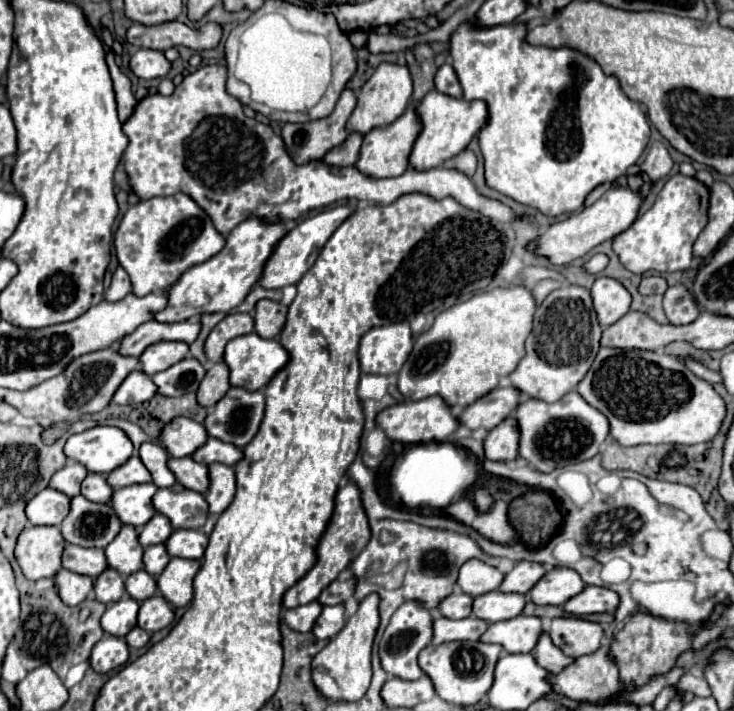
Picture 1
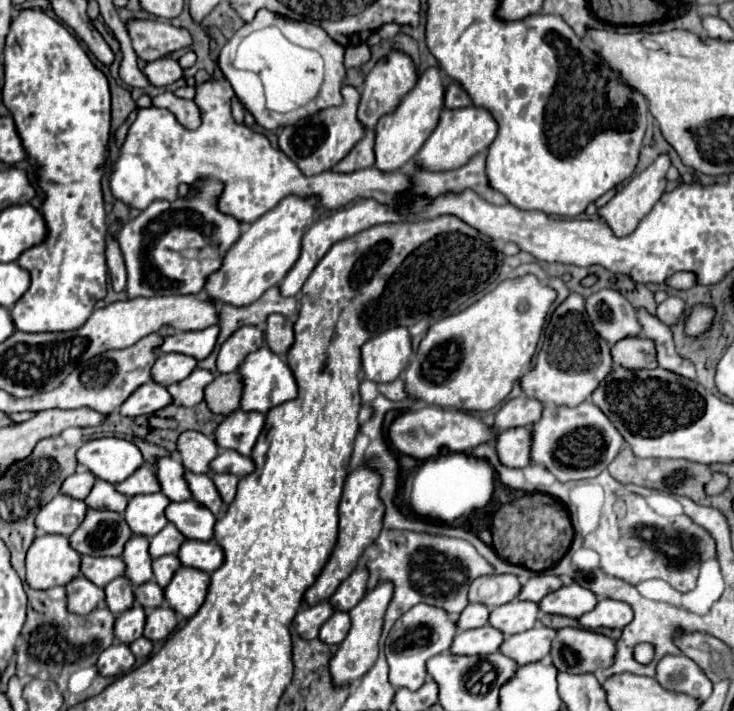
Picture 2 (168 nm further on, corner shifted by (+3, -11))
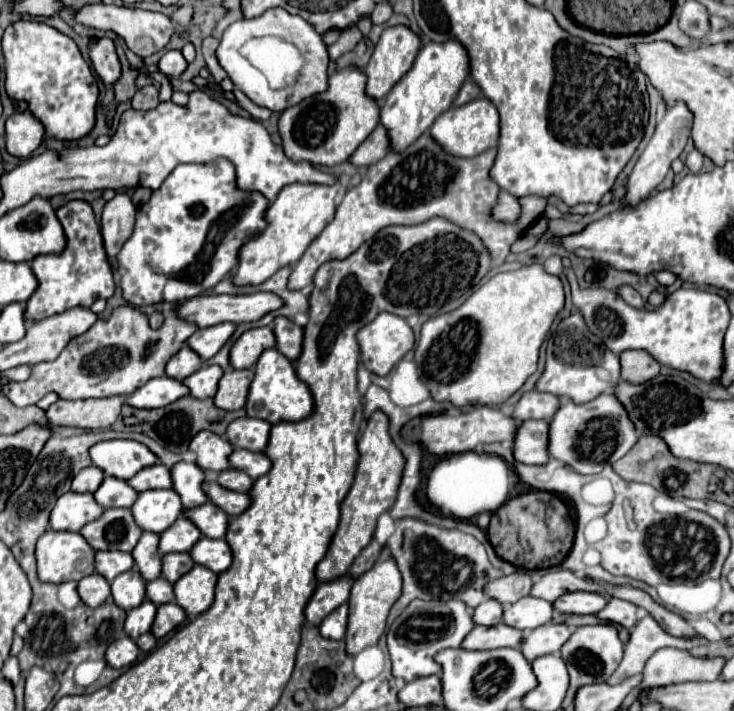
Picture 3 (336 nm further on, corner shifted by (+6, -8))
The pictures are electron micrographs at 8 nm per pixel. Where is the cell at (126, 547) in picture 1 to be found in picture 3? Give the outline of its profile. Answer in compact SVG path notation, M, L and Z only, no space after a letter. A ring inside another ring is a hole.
M144 531L140 541L136 543L136 549L132 549L134 563L142 575L144 581L158 579L162 573L162 563L160 563L160 553L158 553L158 535Z

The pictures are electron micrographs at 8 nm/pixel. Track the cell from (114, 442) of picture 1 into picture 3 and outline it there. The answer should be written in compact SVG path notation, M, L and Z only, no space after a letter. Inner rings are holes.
M110 439L92 445L88 451L92 465L100 467L106 475L128 481L140 469L150 467L158 457L142 443L128 439Z

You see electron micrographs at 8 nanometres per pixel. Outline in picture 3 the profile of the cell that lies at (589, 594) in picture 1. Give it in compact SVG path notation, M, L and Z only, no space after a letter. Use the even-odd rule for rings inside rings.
M612 597L608 599L608 605L600 613L596 613L596 617L600 617L600 621L604 623L618 623L630 629L636 623L636 605L632 605L630 601Z

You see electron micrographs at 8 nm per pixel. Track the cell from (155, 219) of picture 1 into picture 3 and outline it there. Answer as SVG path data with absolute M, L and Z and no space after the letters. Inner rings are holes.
M218 159L208 165L178 165L166 177L162 187L152 193L148 203L138 209L134 233L118 253L122 297L134 307L144 307L156 303L178 303L210 291L234 269L238 249L266 227L266 209L268 201L260 193L246 193L236 187L234 167L230 161Z

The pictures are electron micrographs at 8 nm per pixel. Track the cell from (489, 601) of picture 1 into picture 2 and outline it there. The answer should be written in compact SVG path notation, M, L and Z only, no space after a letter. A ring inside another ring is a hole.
M513 600L509 604L493 608L489 616L489 624L493 628L499 628L505 636L511 636L533 628L537 624L537 614L539 614L537 602Z

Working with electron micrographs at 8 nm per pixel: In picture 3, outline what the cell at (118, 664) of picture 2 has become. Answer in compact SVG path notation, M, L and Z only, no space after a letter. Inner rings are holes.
M122 637L120 641L114 641L106 649L106 663L114 669L130 667L138 657L138 647L130 637Z

